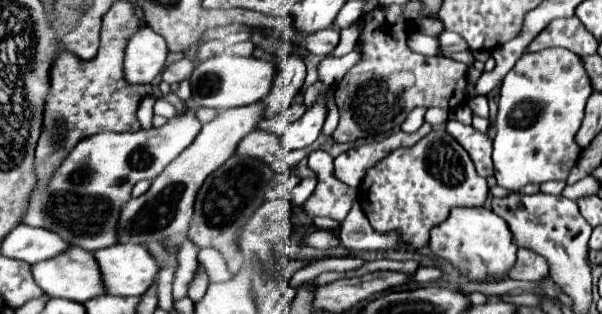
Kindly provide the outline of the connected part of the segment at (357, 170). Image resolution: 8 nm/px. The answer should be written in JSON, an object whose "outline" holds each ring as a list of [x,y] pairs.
{"outline":[[[422,124],[422,128],[418,132],[414,132],[414,134],[406,134],[406,132],[400,130],[400,132],[392,134],[392,136],[388,136],[388,138],[380,140],[380,142],[352,148],[352,150],[340,154],[338,158],[334,158],[336,176],[340,180],[346,180],[346,184],[350,184],[350,186],[360,186],[360,182],[364,180],[366,170],[370,170],[376,162],[386,158],[392,150],[414,146],[430,130],[432,130],[430,124]]]}

